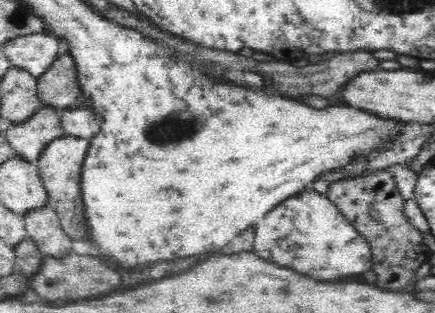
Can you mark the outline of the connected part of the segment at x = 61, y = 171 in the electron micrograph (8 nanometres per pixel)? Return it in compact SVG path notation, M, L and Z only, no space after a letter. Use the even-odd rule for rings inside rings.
M65 135L49 144L38 160L40 178L47 191L50 206L59 215L63 230L72 240L89 240L86 206L81 192L83 163L89 150L89 139L75 139Z

